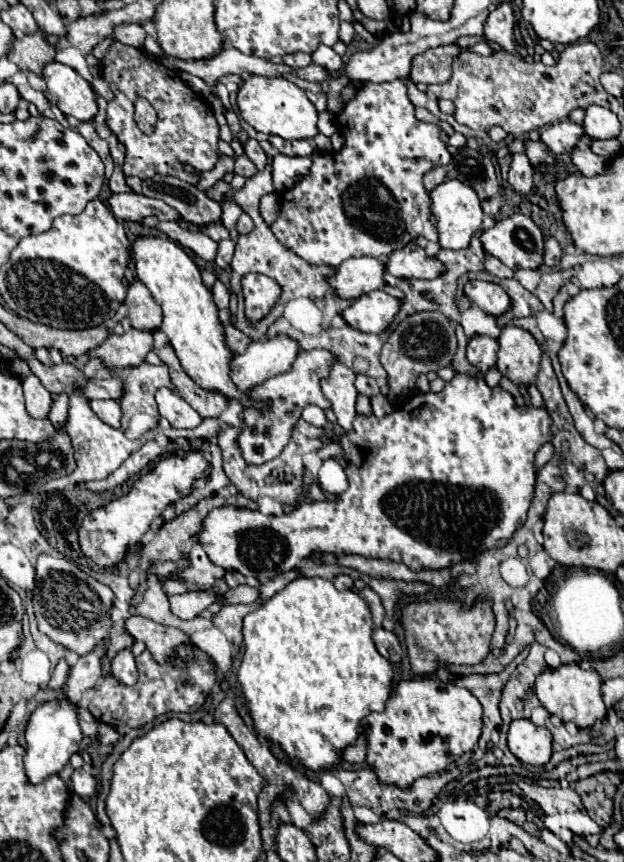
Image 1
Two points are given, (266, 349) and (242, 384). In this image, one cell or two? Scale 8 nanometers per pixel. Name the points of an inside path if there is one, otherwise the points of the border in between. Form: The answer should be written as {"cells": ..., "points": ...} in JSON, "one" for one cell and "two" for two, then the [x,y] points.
{"cells":"one","points":[[255,366]]}

